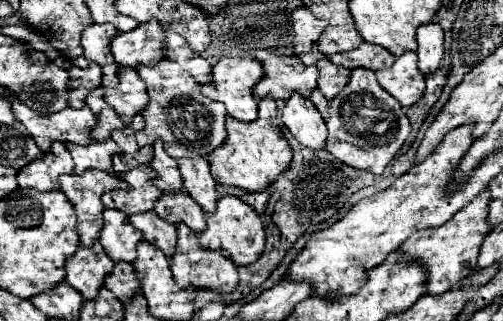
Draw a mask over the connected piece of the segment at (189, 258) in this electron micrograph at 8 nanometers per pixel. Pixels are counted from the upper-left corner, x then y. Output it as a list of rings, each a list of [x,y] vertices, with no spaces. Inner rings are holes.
[[[177,225],[177,249],[173,257],[169,257],[169,265],[173,271],[173,279],[181,289],[187,287],[205,287],[205,289],[219,289],[221,293],[229,293],[235,289],[239,275],[233,261],[223,257],[217,251],[203,249],[197,241],[197,235],[187,225]]]

